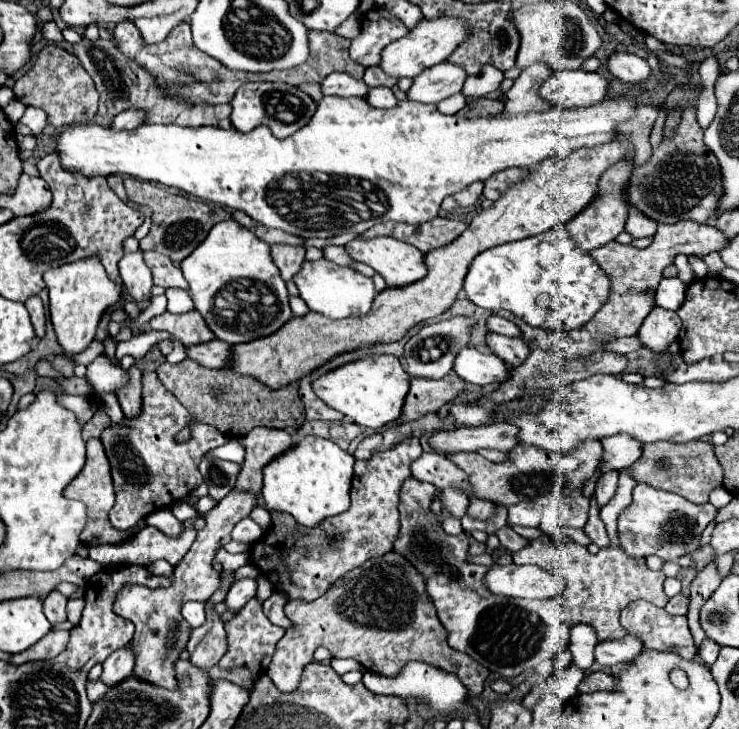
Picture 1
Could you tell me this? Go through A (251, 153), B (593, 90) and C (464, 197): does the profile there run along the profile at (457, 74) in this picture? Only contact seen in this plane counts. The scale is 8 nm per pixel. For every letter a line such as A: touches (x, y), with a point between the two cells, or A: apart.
A: touches (422, 102)
B: apart
C: apart

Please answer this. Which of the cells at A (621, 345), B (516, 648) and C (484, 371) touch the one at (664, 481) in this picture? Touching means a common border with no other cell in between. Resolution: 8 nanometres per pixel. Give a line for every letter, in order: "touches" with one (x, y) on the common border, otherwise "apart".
A: apart
B: touches (632, 476)
C: apart

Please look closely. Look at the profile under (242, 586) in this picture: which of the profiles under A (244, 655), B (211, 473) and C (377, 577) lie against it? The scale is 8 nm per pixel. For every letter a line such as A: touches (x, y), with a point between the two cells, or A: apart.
A: touches (245, 603)
B: apart
C: apart

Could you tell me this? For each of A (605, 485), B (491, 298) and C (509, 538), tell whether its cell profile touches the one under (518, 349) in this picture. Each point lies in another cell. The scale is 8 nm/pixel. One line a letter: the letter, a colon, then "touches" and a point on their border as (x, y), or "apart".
A: apart
B: apart
C: apart

